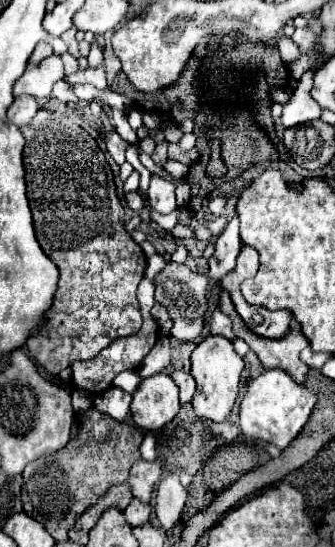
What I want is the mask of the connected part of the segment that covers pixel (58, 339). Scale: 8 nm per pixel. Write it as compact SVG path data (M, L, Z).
M48 108L38 110L36 118L22 128L22 134L26 138L24 170L36 238L60 270L58 292L50 314L46 314L46 326L28 340L26 348L38 366L42 366L52 378L58 378L60 370L68 368L74 360L90 360L114 338L132 336L140 330L142 314L136 300L136 286L144 278L146 258L142 248L124 228L126 210L116 194L114 172L106 160L106 152L100 148L96 138L92 138L70 116Z

